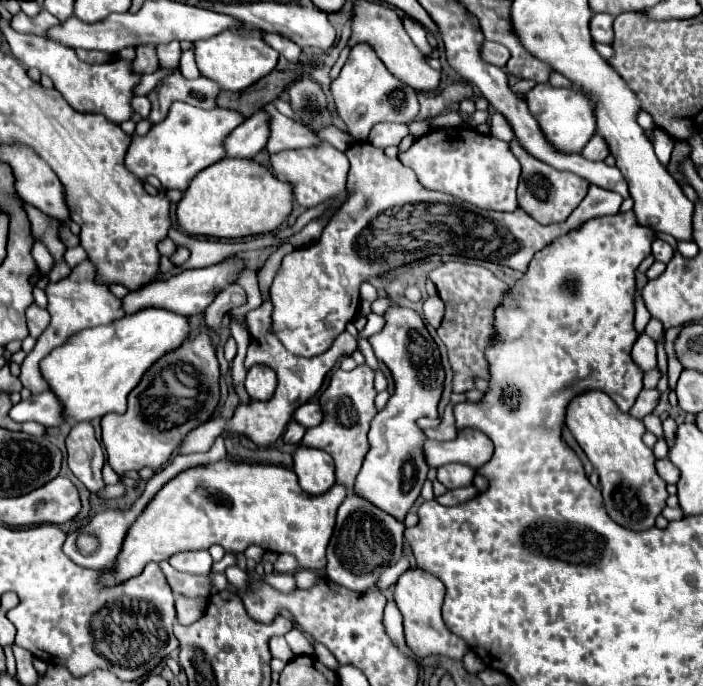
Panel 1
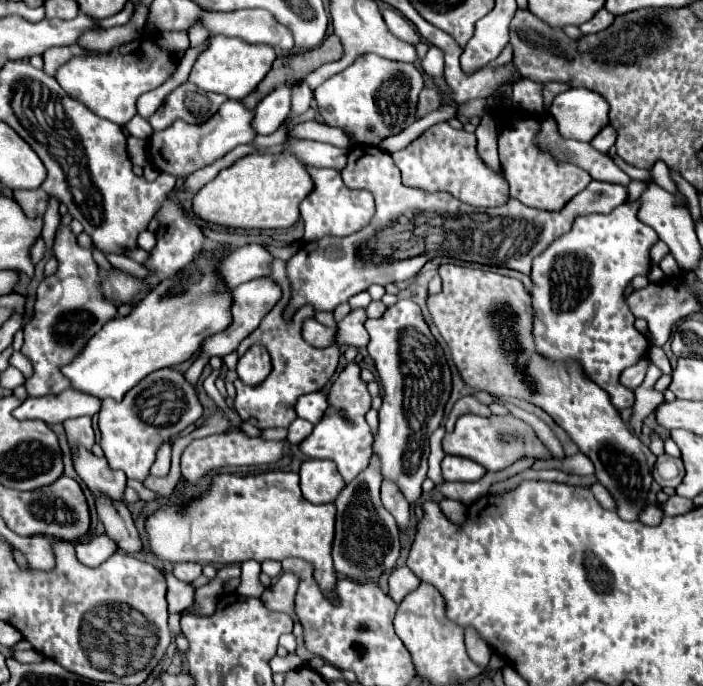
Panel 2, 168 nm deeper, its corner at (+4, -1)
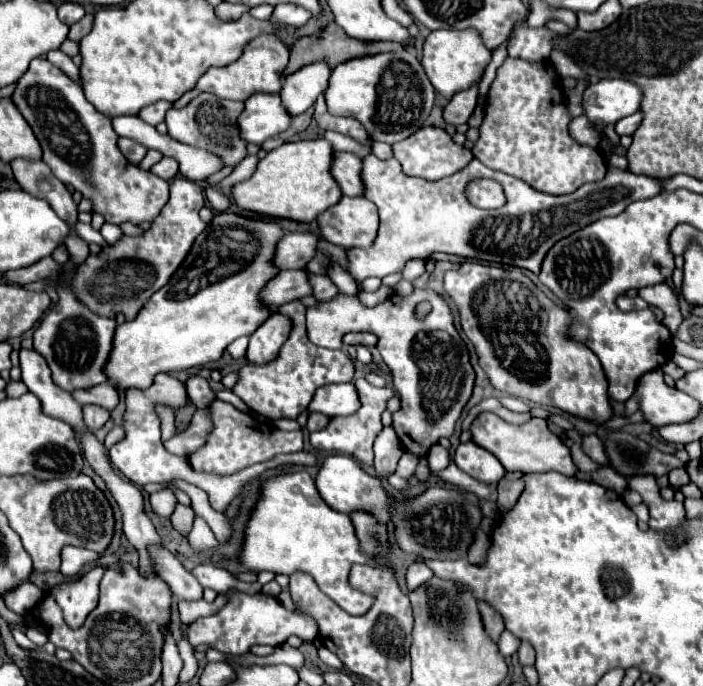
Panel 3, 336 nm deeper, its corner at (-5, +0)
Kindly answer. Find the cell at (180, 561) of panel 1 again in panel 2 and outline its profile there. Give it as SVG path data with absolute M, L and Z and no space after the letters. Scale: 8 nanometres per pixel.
M177 563L173 573L175 573L177 579L191 583L191 581L195 581L201 575L201 569L203 569L201 563Z

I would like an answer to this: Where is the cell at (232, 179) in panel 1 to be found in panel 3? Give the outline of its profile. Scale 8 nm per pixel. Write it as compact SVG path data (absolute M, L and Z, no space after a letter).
M324 138L282 144L280 148L270 150L266 158L258 162L256 172L248 180L232 186L232 200L238 204L238 208L254 214L312 222L342 196L340 186L330 174L330 160L332 148Z

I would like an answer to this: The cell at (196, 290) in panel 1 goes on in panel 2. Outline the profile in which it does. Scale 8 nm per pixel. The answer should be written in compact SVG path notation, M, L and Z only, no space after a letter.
M245 245L237 247L229 257L225 257L217 271L225 279L225 285L235 289L241 283L267 277L271 273L273 259L275 257L263 245Z

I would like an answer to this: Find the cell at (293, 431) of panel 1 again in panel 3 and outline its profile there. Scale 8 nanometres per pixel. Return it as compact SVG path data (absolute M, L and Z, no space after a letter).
M310 414L308 416L308 432L318 432L328 424L328 416L324 414Z

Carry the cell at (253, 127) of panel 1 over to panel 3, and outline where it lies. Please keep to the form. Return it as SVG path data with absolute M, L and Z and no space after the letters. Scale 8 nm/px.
M310 64L286 76L280 90L282 106L286 108L286 112L292 118L306 112L316 102L318 94L328 88L330 74L332 70L326 64Z

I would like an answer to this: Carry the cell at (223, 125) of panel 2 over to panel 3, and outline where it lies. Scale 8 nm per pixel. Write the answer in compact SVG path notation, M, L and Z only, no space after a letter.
M254 94L244 102L244 110L238 116L238 128L240 128L240 136L242 140L246 140L246 144L264 144L268 138L278 136L280 132L284 132L290 126L290 116L286 110L282 110L282 100L278 94Z

